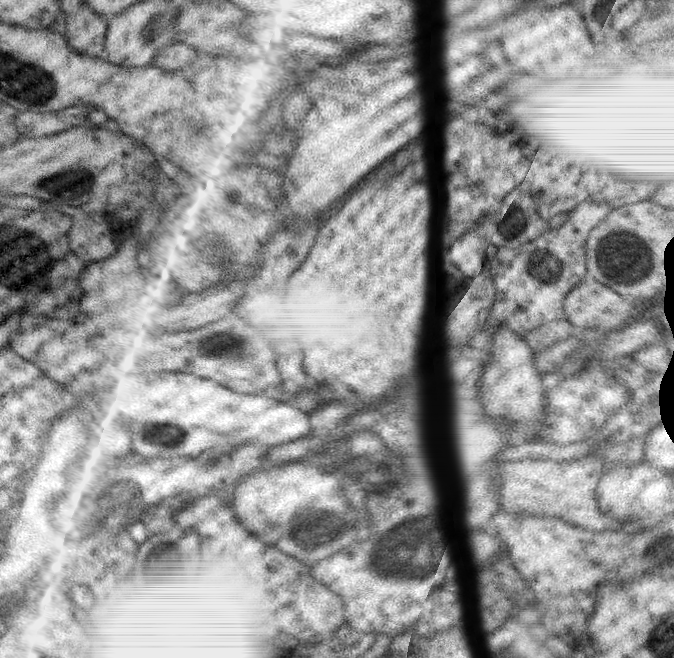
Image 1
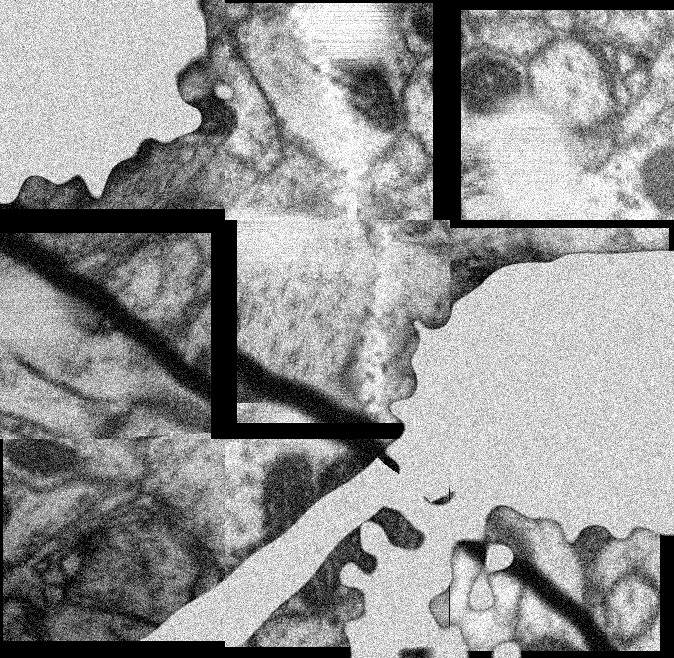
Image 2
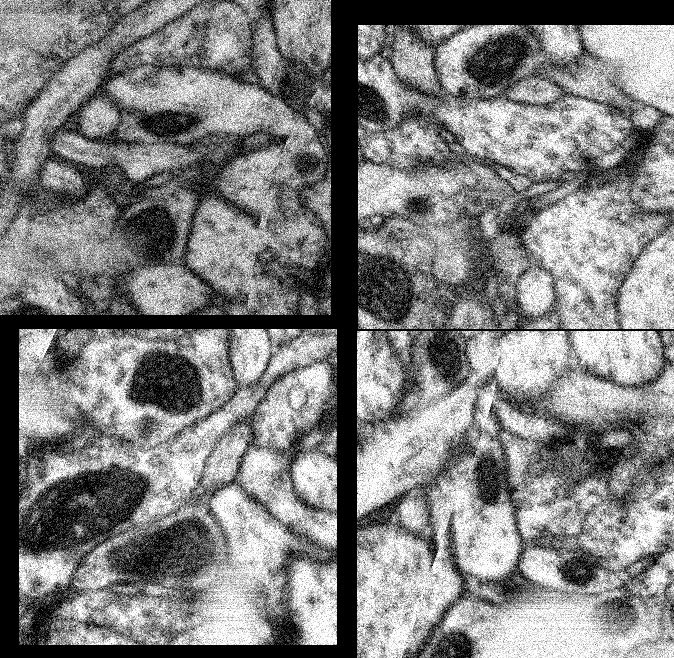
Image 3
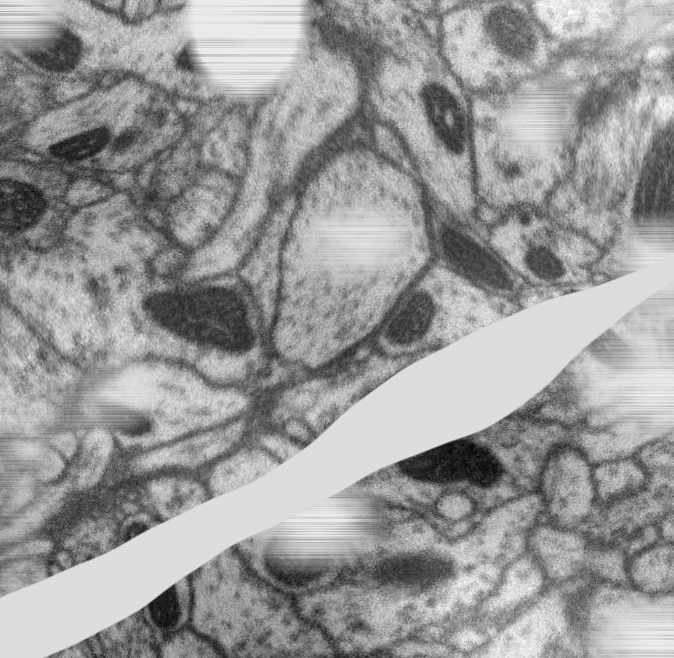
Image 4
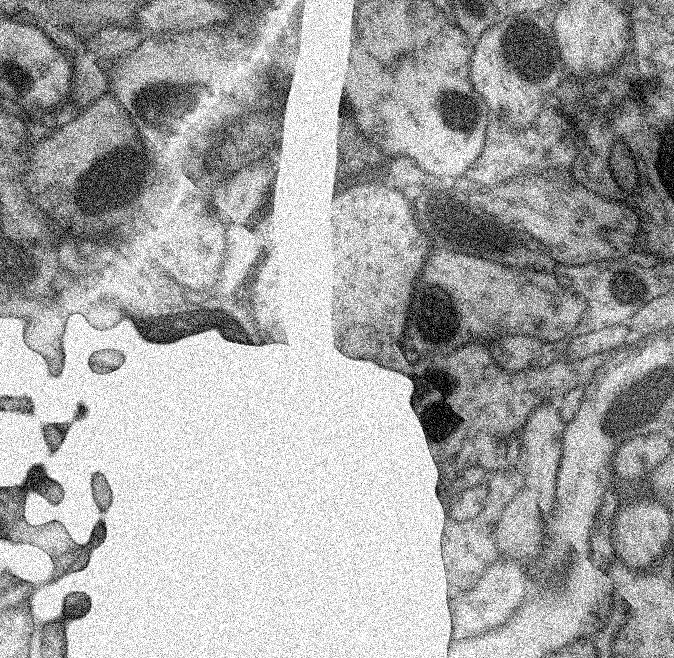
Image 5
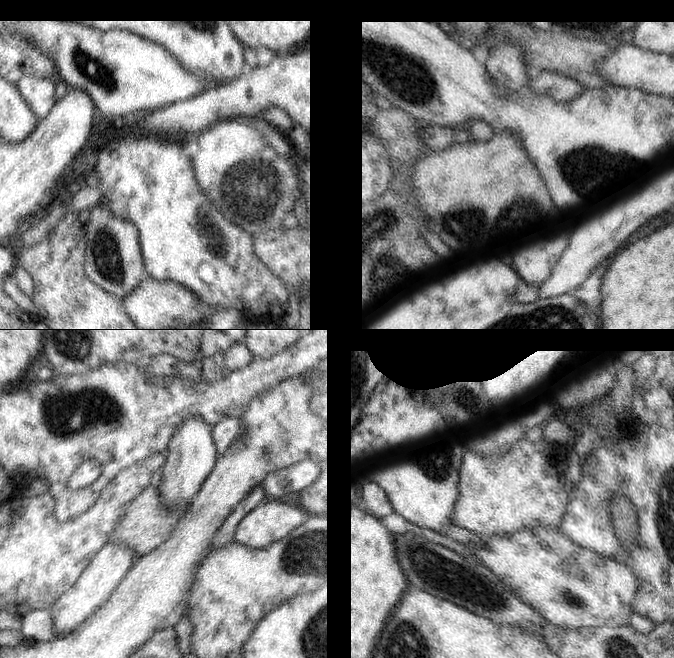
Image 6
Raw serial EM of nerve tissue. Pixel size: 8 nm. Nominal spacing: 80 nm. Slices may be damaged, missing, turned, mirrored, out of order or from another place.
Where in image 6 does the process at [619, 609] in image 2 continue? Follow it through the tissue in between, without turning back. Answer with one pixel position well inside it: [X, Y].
[268, 522]

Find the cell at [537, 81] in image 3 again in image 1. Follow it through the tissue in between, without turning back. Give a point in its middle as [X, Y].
[172, 58]

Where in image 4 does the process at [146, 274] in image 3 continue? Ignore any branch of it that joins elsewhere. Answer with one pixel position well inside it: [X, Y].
[185, 654]

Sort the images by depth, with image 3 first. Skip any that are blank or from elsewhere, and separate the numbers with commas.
3, 1, 4, 6, 5, 2

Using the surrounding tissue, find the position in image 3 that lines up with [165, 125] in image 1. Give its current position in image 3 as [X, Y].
[511, 147]

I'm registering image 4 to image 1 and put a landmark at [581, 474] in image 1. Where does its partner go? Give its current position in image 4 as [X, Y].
[614, 541]

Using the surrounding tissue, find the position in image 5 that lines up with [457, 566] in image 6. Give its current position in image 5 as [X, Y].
[482, 222]

